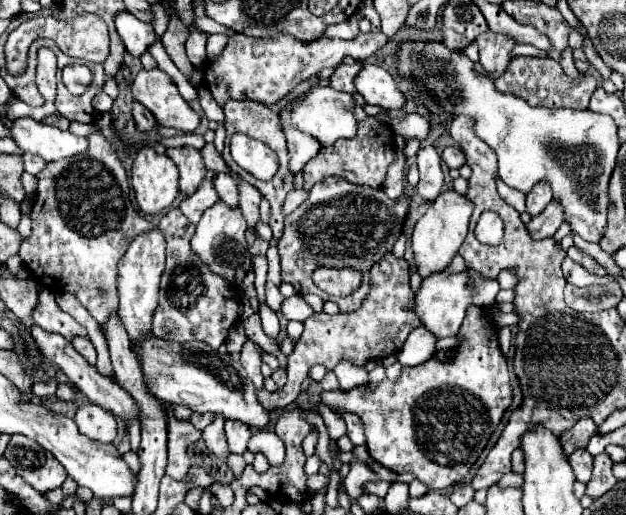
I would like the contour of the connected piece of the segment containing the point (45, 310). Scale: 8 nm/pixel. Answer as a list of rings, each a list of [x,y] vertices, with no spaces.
[[[43,288],[39,292],[39,306],[37,306],[37,310],[33,310],[33,320],[43,330],[61,334],[69,342],[73,338],[77,338],[77,336],[89,338],[87,336],[87,330],[57,306],[55,294],[49,288]]]

